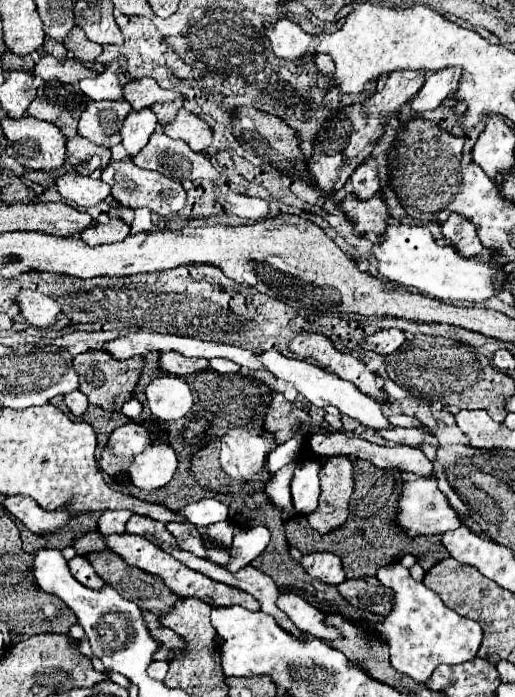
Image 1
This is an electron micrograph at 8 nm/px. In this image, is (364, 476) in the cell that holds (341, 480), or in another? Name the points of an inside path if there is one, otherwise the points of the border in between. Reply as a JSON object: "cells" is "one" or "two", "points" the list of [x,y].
{"cells":"two","points":[[307,517],[311,528],[322,535],[330,534],[347,523],[347,518],[350,514],[351,494],[354,488],[353,465],[350,457]]}

